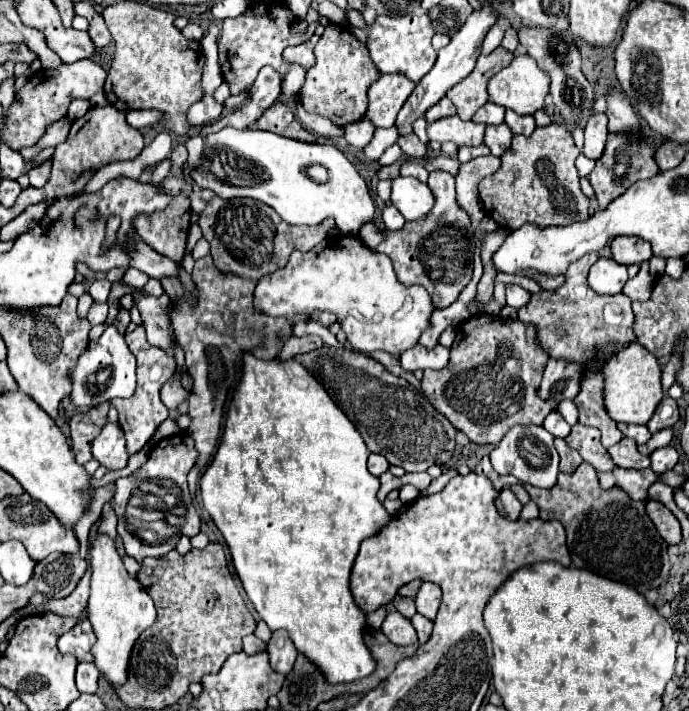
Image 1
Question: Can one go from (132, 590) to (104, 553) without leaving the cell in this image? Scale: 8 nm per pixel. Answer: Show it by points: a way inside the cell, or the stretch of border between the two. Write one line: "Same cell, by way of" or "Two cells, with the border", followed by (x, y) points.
Same cell, by way of (113, 576)

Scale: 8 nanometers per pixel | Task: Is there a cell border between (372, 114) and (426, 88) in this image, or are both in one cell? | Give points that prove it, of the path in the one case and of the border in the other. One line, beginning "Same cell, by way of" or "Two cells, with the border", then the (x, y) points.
Two cells, with the border (395, 126), (397, 115), (403, 108), (405, 101), (409, 98), (409, 95), (415, 90), (416, 84)

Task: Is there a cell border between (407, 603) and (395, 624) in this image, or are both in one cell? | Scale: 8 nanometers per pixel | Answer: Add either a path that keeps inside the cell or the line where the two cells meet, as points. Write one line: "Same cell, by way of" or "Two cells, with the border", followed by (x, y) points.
Two cells, with the border (397, 611), (399, 611), (400, 614), (405, 615), (405, 617), (411, 619)

